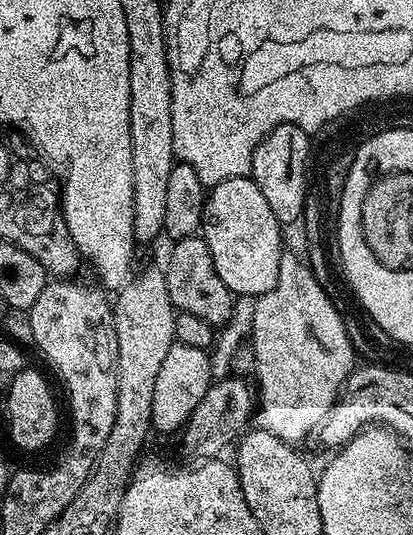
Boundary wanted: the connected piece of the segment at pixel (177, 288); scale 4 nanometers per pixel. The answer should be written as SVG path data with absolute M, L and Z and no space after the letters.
M194 234L175 240L171 246L168 264L163 264L162 270L172 306L177 312L194 313L194 317L200 317L209 327L219 329L232 315L234 296L222 277L218 277L218 269L214 269L214 257L210 257L206 241L199 234Z

